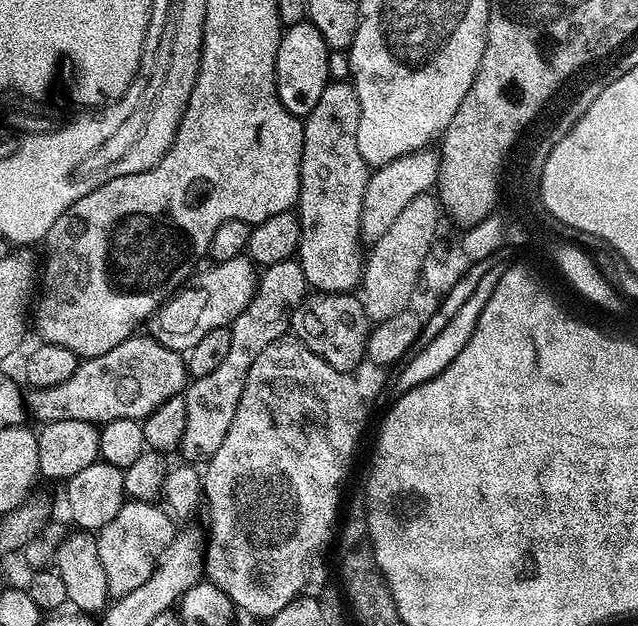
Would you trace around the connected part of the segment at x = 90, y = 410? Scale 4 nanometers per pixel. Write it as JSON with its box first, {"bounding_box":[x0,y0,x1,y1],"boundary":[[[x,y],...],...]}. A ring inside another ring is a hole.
{"bounding_box":[26,334,190,426],"boundary":[[[133,334],[106,354],[81,359],[74,374],[58,386],[29,387],[26,408],[41,425],[55,420],[77,420],[103,426],[114,418],[143,421],[164,400],[183,393],[190,377],[181,353],[170,350],[149,335]]]}

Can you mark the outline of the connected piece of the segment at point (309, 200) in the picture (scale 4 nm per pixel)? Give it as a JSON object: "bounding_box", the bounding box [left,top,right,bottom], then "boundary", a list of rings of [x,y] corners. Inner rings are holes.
{"bounding_box":[298,80,370,292],"boundary":[[[333,80],[322,90],[322,98],[310,114],[303,117],[304,141],[302,142],[302,166],[300,167],[300,247],[298,259],[309,289],[318,292],[352,292],[361,287],[364,279],[366,252],[362,245],[362,196],[366,194],[366,182],[370,165],[358,151],[358,118],[360,103],[356,87],[348,80]]]}

